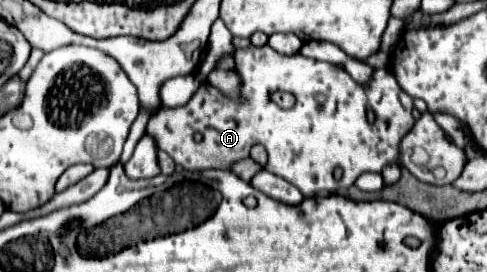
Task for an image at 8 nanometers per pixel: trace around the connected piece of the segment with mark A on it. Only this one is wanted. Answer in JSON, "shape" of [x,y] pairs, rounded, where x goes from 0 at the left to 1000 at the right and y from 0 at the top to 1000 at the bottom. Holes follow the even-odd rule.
{"shape":[[[513,165],[509,180],[485,180],[480,224],[485,224],[485,261],[489,261],[493,283],[497,283],[497,364],[501,364],[501,379],[460,357],[444,320],[435,320],[435,313],[423,305],[423,313],[415,313],[415,320],[402,335],[402,357],[394,357],[382,386],[370,386],[370,393],[357,393],[357,401],[329,401],[329,415],[320,415],[320,423],[308,430],[304,467],[300,467],[300,496],[308,496],[308,504],[320,518],[320,540],[324,540],[329,555],[341,555],[341,563],[357,585],[357,599],[366,599],[366,607],[374,607],[378,621],[390,621],[390,629],[394,629],[394,621],[472,621],[476,599],[493,592],[497,577],[509,577],[513,540],[517,540],[522,526],[538,526],[538,533],[546,540],[546,555],[550,555],[546,629],[559,636],[559,643],[571,643],[571,651],[587,658],[587,665],[600,673],[600,680],[608,680],[624,724],[649,724],[657,702],[690,702],[694,688],[719,688],[719,680],[735,658],[739,636],[747,636],[747,629],[756,629],[756,621],[780,636],[789,607],[797,607],[797,599],[817,599],[817,526],[821,526],[821,511],[825,511],[825,504],[846,474],[846,460],[850,460],[850,430],[846,430],[846,357],[821,327],[821,313],[817,313],[809,268],[805,268],[797,246],[772,254],[772,261],[764,268],[760,298],[752,298],[752,305],[731,305],[710,261],[698,261],[698,254],[690,254],[686,239],[674,239],[674,232],[661,232],[661,224],[645,224],[645,217],[632,217],[632,210],[620,210],[620,202],[612,202],[612,195],[608,195],[608,202],[575,202],[575,195],[567,195],[559,173],[526,180],[522,165]],[[563,335],[591,335],[591,342],[600,342],[600,349],[608,357],[608,386],[604,386],[600,401],[575,401],[575,393],[554,364],[554,342],[563,342]],[[756,393],[760,393],[760,408],[768,415],[764,438],[756,430]],[[694,614],[702,621],[702,658],[698,658],[698,665],[686,658],[686,621],[694,621]]]}

